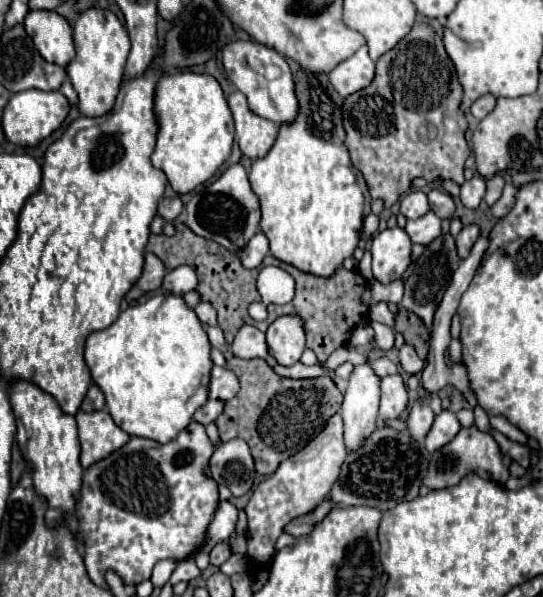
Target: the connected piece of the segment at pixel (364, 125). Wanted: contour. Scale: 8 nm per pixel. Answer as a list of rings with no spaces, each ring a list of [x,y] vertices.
[[[416,24],[408,36],[404,36],[390,52],[386,52],[386,54],[376,62],[376,76],[374,76],[372,84],[370,84],[368,88],[364,88],[364,90],[348,96],[346,102],[344,102],[344,106],[342,106],[342,122],[344,122],[344,130],[346,130],[346,142],[344,142],[344,144],[346,144],[346,150],[350,152],[352,164],[362,172],[362,176],[364,176],[364,180],[366,180],[368,192],[370,192],[372,200],[382,200],[386,208],[394,206],[394,204],[398,202],[398,198],[410,190],[410,184],[412,184],[414,178],[426,178],[428,182],[432,182],[436,176],[440,176],[440,178],[444,178],[444,180],[446,180],[446,178],[448,178],[448,180],[454,178],[454,182],[456,182],[458,186],[462,186],[462,184],[466,182],[466,180],[464,180],[464,160],[466,160],[468,154],[470,154],[470,146],[468,146],[468,142],[466,142],[466,138],[464,138],[464,130],[466,130],[468,122],[466,122],[464,114],[460,112],[460,100],[462,100],[462,86],[460,86],[458,80],[456,80],[454,64],[450,62],[446,50],[444,50],[444,46],[442,46],[442,42],[440,42],[438,36],[436,36],[436,32],[434,32],[428,24]]]

